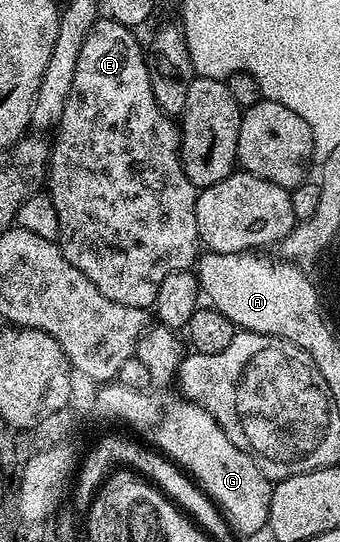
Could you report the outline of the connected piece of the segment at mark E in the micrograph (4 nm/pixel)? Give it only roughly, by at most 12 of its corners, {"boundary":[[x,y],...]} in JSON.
{"boundary":[[98,19],[47,157],[63,255],[149,309],[199,256],[181,130]]}

